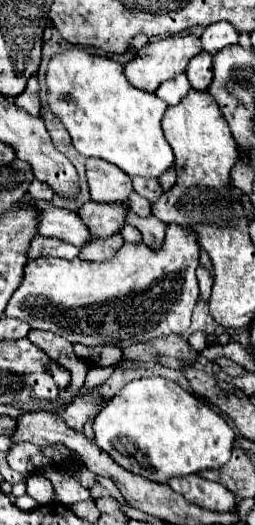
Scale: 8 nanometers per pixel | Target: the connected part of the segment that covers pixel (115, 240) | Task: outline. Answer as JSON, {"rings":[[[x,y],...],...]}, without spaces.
{"rings":[[[121,232],[109,236],[109,238],[95,238],[93,242],[89,242],[89,246],[81,248],[79,258],[87,258],[87,260],[109,260],[117,248],[123,246],[123,236]]]}

